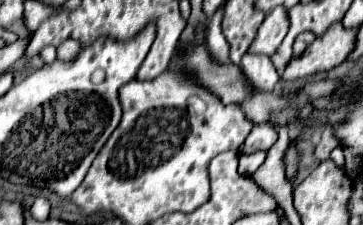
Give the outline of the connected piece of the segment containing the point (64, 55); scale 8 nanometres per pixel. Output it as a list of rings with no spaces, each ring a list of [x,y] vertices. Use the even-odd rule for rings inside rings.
[[[64,41],[60,47],[58,47],[58,61],[74,61],[80,53],[82,45],[78,41]]]

